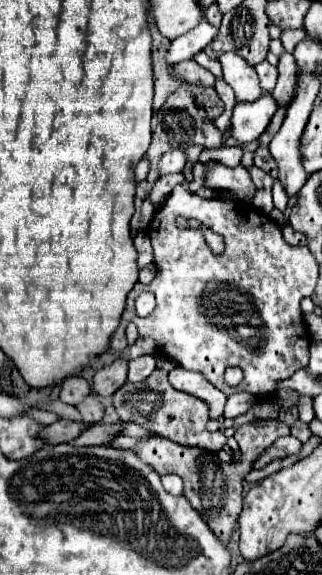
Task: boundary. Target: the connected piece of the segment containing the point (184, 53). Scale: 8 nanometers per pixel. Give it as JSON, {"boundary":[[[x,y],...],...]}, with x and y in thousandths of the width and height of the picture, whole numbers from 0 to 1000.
{"boundary":[[[646,37],[615,40],[615,47],[602,47],[578,61],[565,61],[528,75],[528,85],[516,89],[516,110],[540,113],[559,106],[596,103],[615,89],[627,89],[671,64],[671,57],[677,57],[677,50],[665,43],[652,43]]]}

